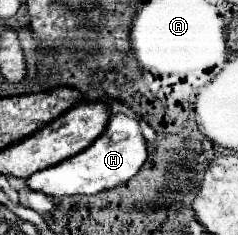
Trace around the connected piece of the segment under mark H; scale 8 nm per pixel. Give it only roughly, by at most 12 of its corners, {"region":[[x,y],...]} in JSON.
{"region":[[113,115],[105,135],[37,171],[31,189],[95,195],[147,159],[139,119]]}

